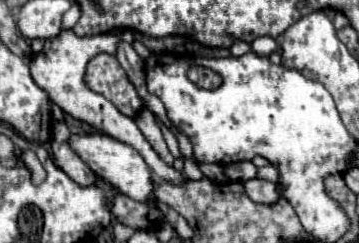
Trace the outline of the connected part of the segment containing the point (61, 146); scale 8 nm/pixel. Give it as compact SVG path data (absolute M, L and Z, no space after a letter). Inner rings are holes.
M63 122L53 124L51 132L51 148L55 156L55 164L77 184L93 186L97 182L97 174L71 150L69 146L69 128ZM59 138L59 142L57 142Z

